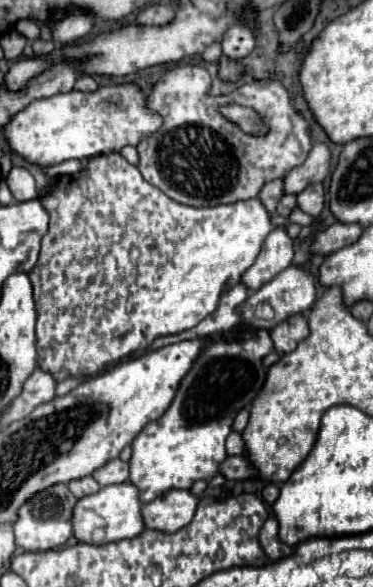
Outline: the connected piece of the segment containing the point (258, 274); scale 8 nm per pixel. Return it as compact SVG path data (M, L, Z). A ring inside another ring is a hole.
M275 227L257 255L255 263L245 271L241 281L251 289L259 289L271 281L279 271L287 269L293 261L293 239L287 235L285 227Z

